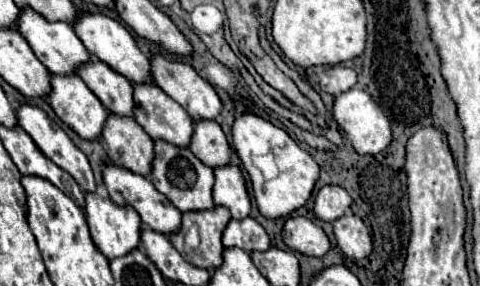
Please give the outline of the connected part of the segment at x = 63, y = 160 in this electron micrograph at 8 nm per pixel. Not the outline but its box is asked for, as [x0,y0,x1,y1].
[17,106,95,192]

